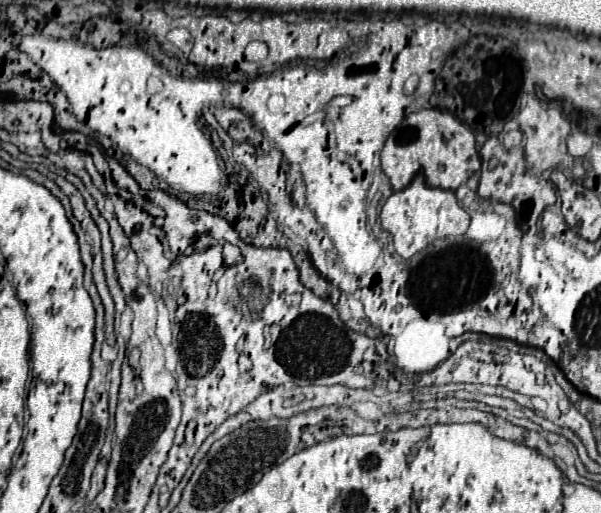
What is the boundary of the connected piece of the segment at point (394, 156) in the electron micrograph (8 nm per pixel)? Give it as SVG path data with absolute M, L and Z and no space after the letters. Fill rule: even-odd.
M435 108L411 112L395 132L387 138L381 150L381 166L389 176L393 190L403 190L415 178L423 178L427 186L457 190L481 168L481 156L475 146L473 132L453 114Z

